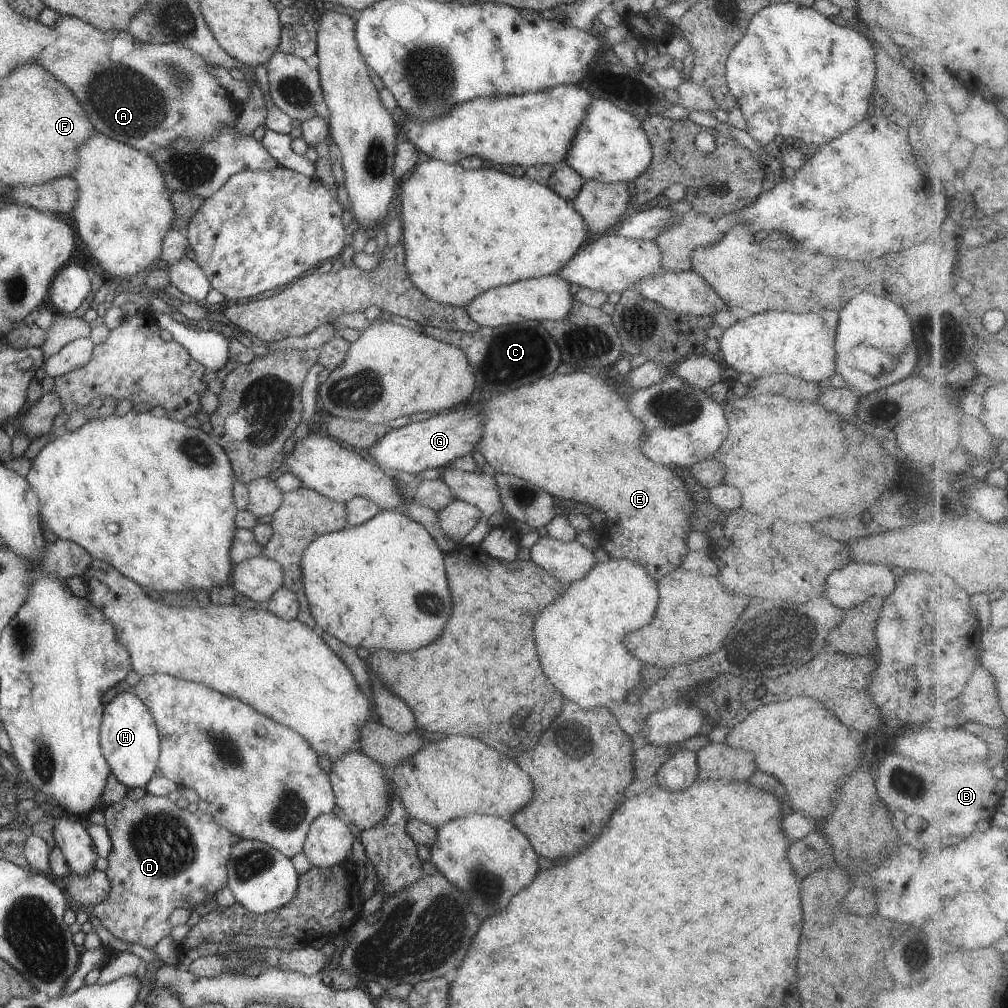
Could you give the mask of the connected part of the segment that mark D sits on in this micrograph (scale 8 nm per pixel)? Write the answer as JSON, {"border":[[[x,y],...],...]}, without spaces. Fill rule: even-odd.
{"border":[[[150,793],[139,800],[123,798],[104,807],[102,813],[111,842],[104,872],[109,882],[109,893],[103,902],[92,907],[91,914],[113,937],[152,951],[161,938],[171,933],[169,915],[175,908],[193,909],[197,904],[214,898],[215,893],[226,886],[225,862],[238,838],[215,824],[206,809],[188,812],[177,808],[167,797],[159,798]]]}

